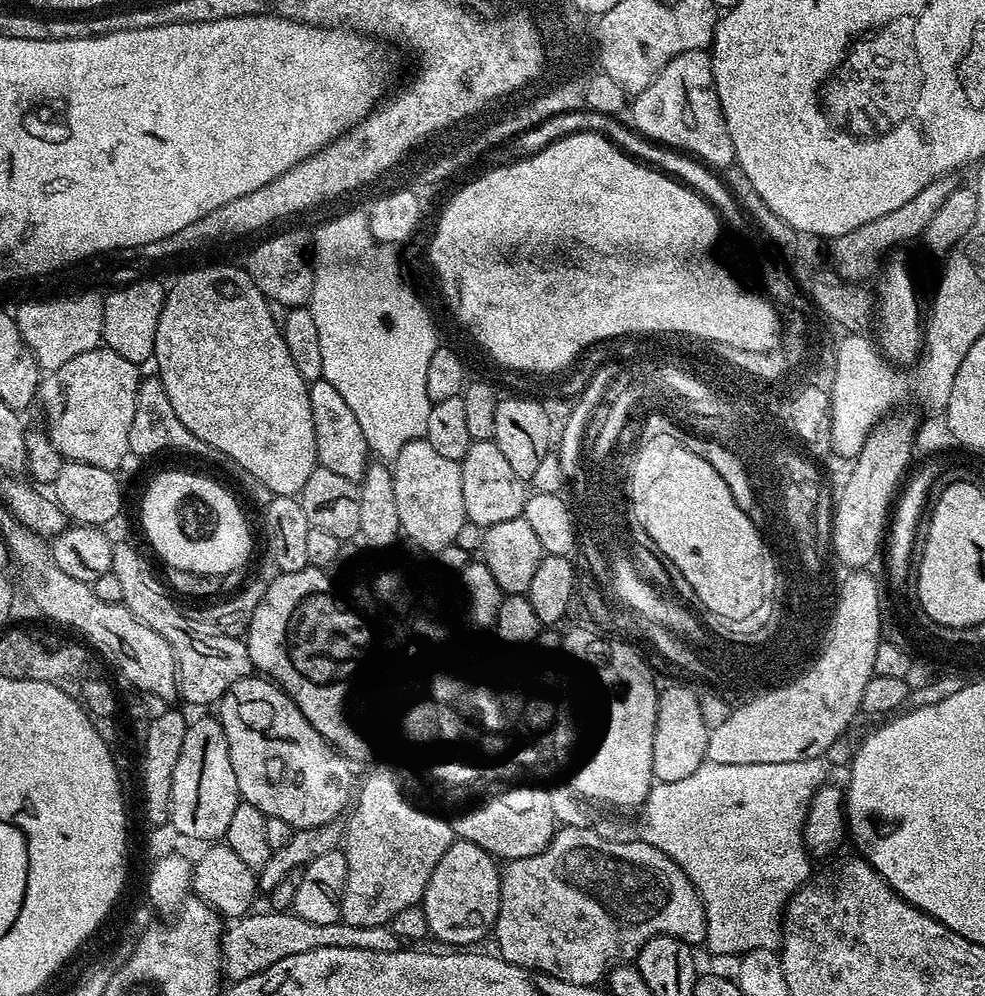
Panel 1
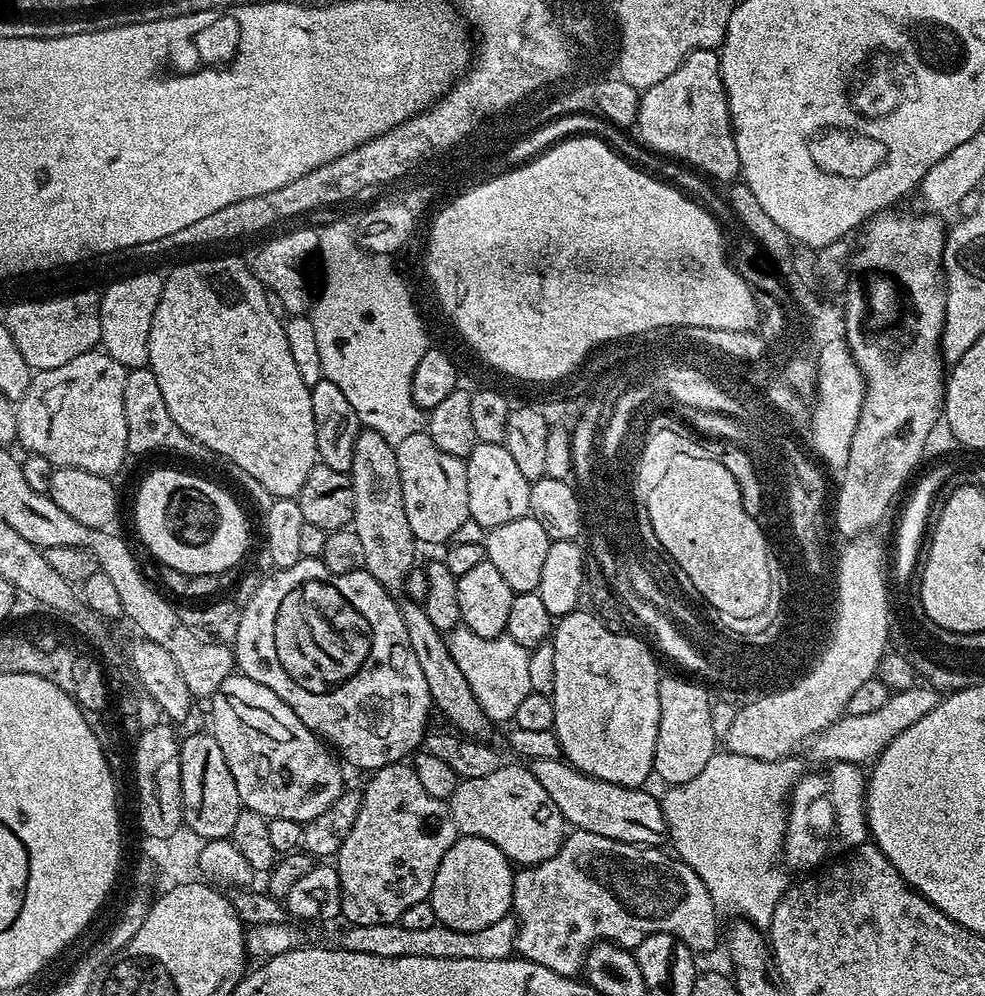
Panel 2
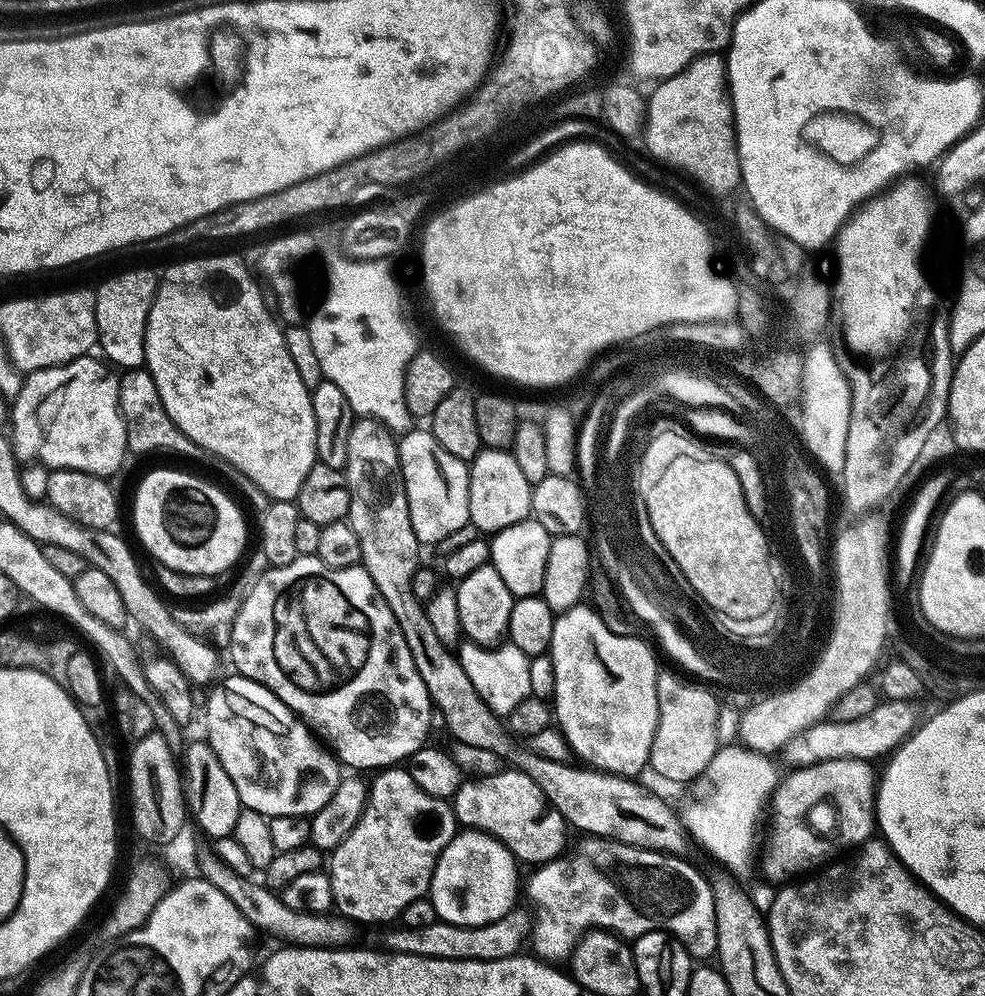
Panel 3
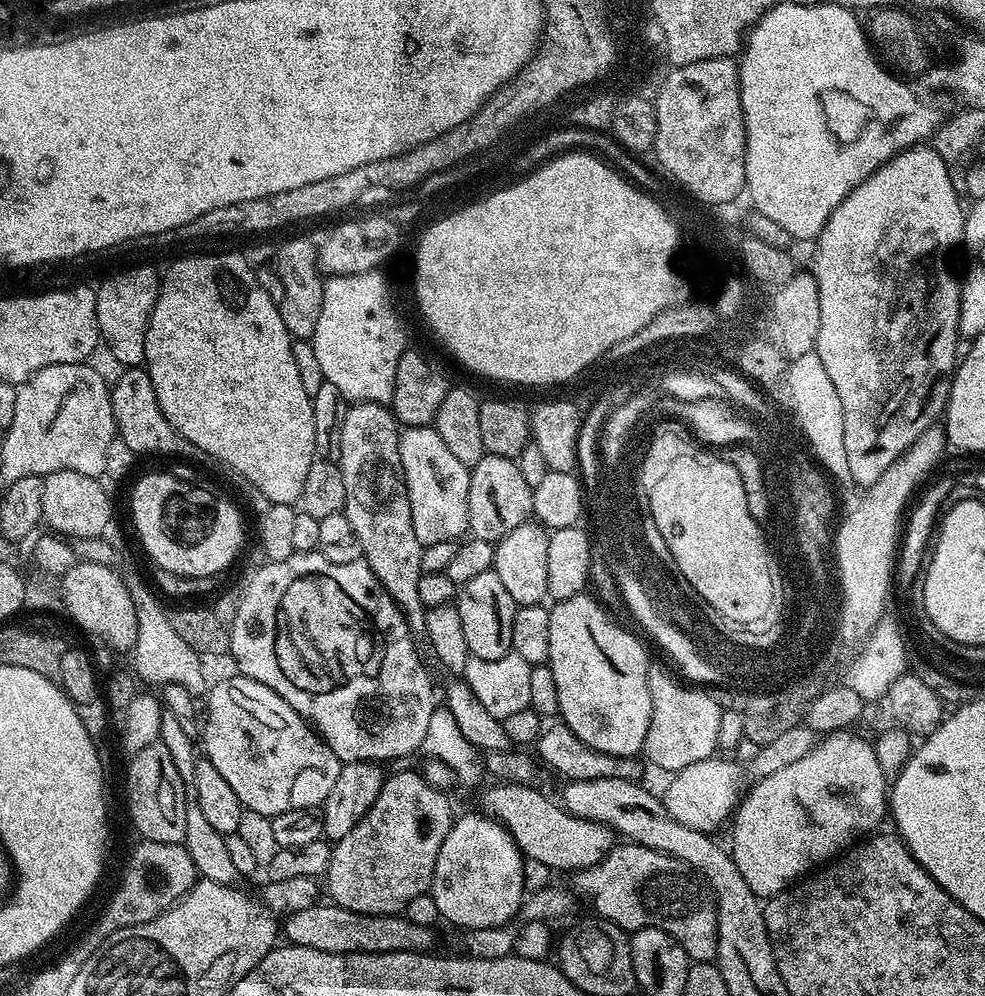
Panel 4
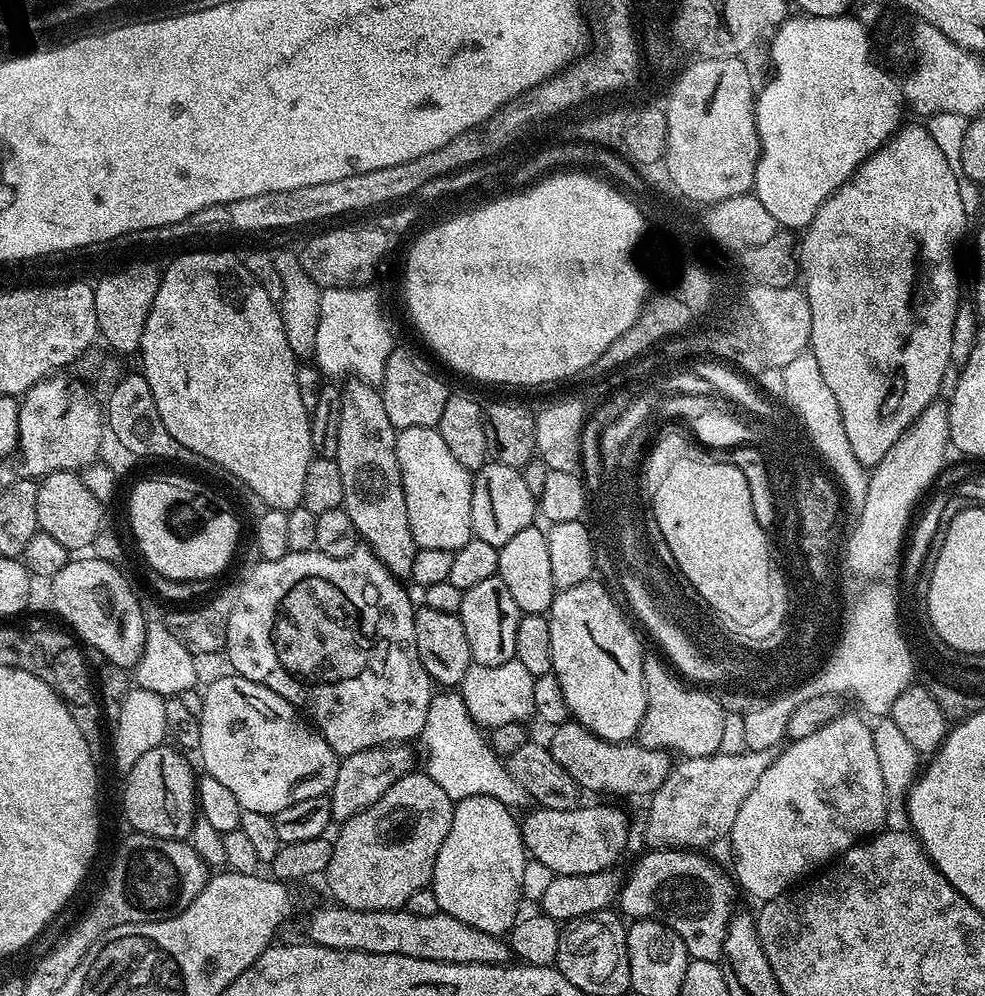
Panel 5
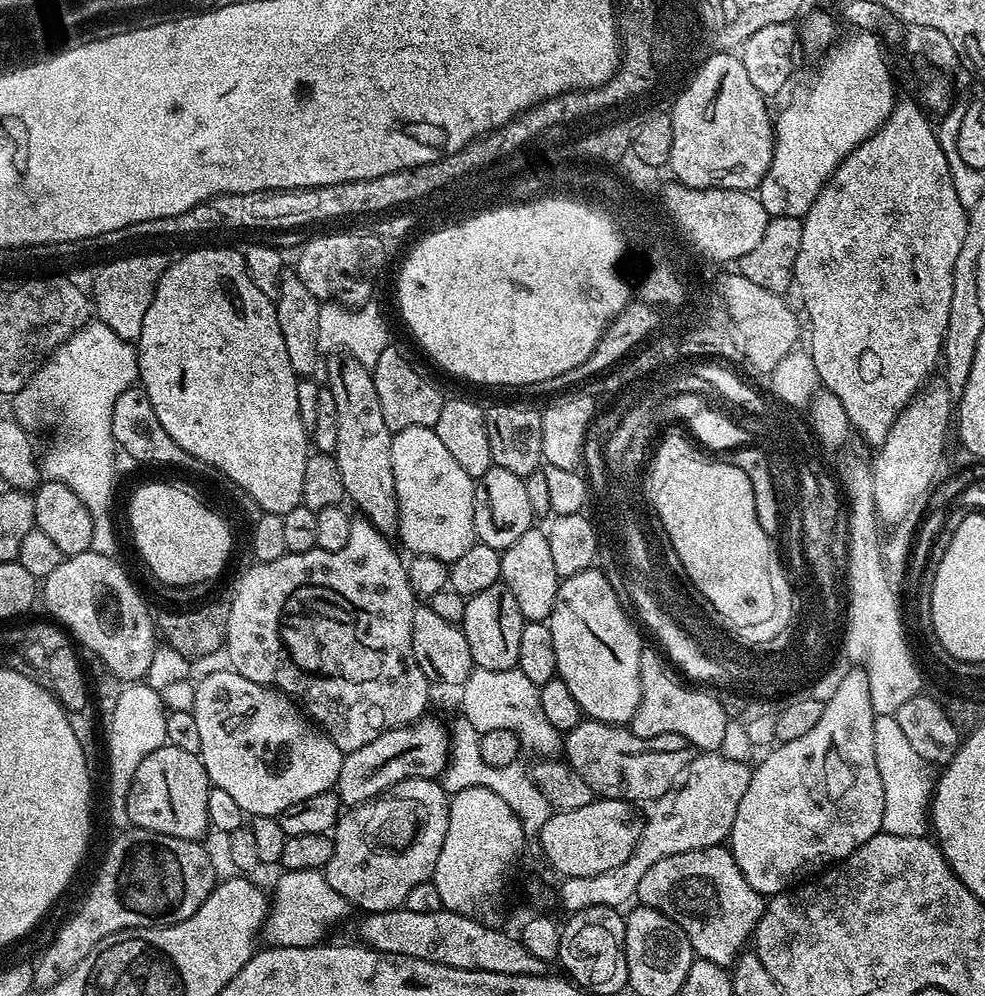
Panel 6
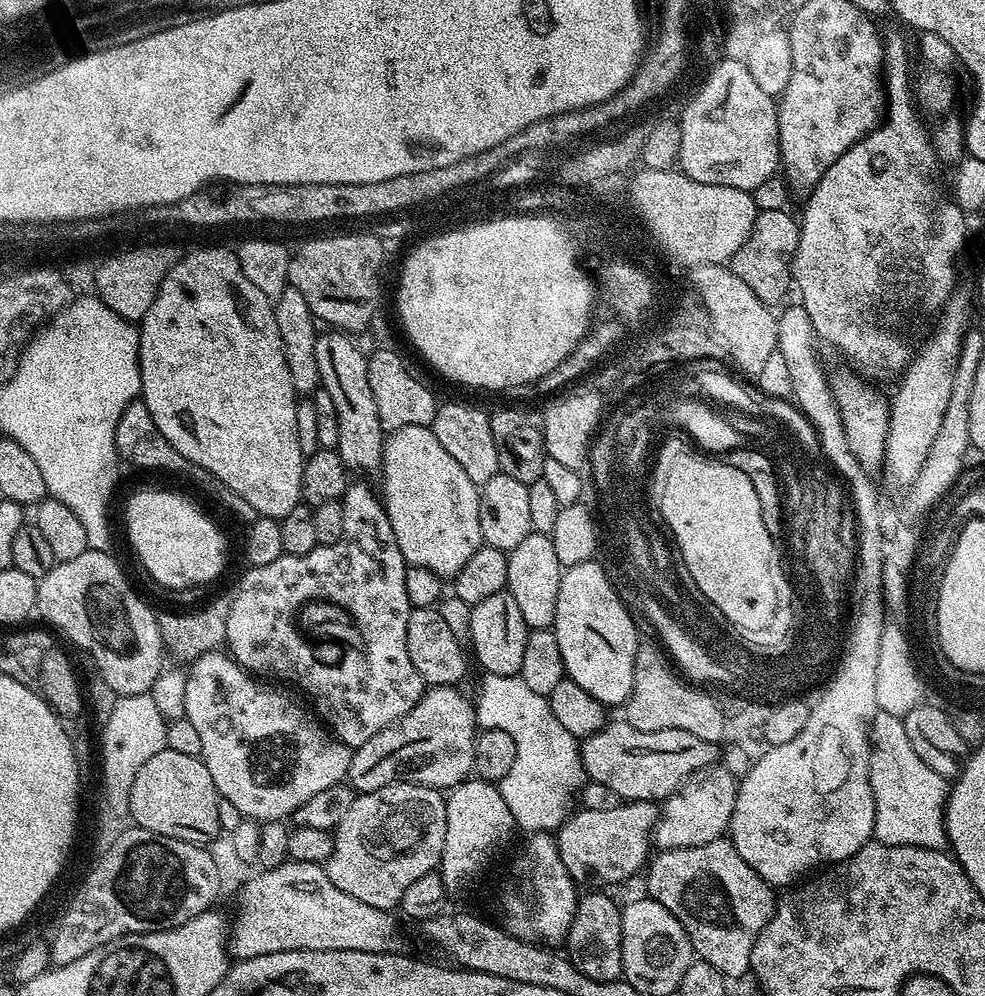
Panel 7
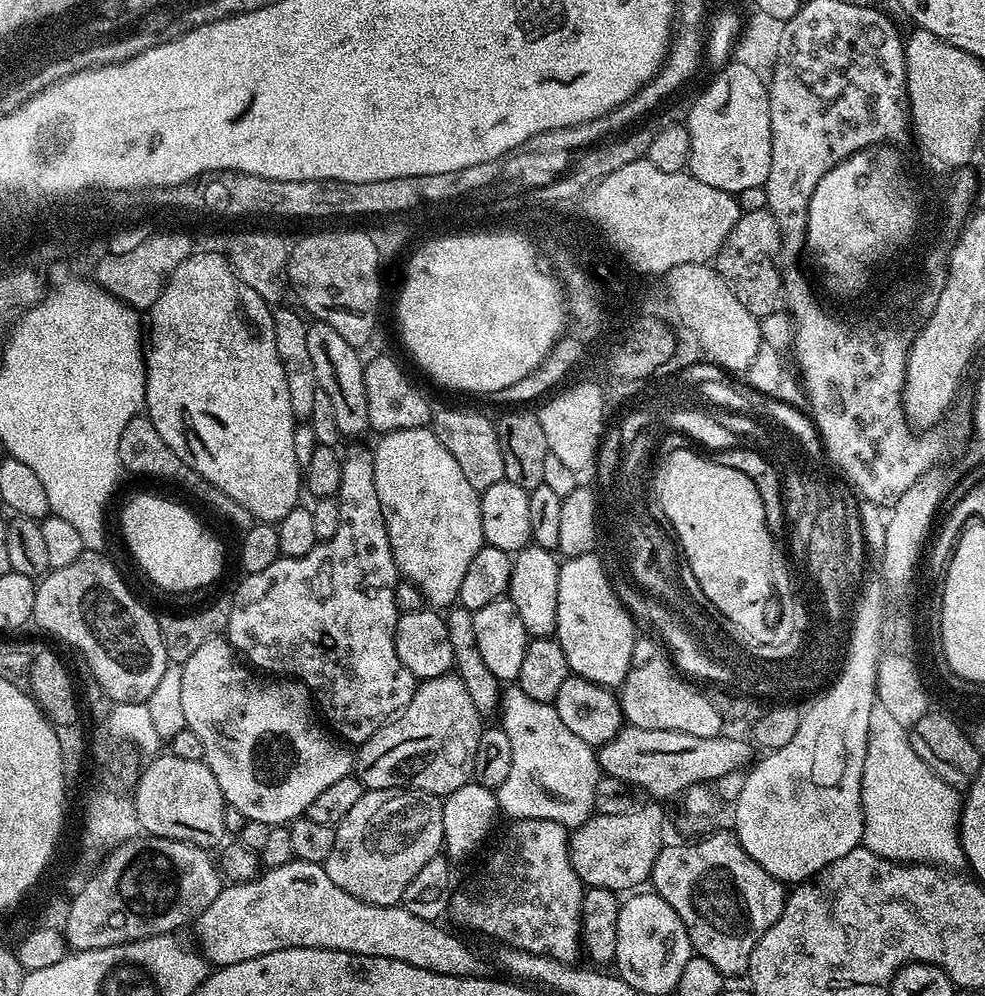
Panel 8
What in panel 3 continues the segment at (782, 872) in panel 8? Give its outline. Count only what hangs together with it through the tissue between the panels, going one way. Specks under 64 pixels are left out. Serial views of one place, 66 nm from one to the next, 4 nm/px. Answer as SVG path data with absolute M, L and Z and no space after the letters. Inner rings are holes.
M850 758L827 760L818 762L814 766L789 771L787 773L789 776L785 780L783 777L777 783L770 799L772 829L768 832L768 853L764 856L766 879L788 882L793 878L803 877L835 861L841 854L855 849L864 841L873 839L878 828L876 822L878 776L877 773L872 773L872 768L873 765L866 760L851 760Z

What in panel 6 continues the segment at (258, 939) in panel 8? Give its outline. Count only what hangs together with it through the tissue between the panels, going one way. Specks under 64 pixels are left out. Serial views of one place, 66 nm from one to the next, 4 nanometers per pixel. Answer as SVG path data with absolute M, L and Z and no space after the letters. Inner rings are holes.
M294 870L283 875L277 878L276 889L270 892L270 911L262 929L263 943L274 948L312 948L327 937L324 935L335 924L347 918L349 902L330 886L323 871Z

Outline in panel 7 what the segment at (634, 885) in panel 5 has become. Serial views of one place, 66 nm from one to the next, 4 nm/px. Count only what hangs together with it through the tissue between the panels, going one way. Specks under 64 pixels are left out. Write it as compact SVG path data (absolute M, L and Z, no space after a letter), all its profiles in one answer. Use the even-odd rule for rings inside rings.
M721 838L706 842L706 846L675 848L669 852L657 851L647 865L648 892L686 930L693 953L710 962L725 978L748 976L752 963L750 954L758 934L776 912L778 899L773 885L768 884L738 854L731 839Z

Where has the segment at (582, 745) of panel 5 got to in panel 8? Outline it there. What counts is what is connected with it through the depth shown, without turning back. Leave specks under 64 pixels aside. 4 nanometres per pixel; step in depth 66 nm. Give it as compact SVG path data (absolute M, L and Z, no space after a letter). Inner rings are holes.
M624 726L621 727L617 736L610 738L610 742L599 745L598 759L603 775L618 778L622 782L631 784L641 793L649 792L652 795L649 797L660 798L656 796L676 795L679 797L693 784L716 782L723 775L730 774L731 771L747 769L753 759L751 747L753 748L753 745L748 740L735 741L722 735L698 738L698 734L682 734L678 730L642 730L641 728Z

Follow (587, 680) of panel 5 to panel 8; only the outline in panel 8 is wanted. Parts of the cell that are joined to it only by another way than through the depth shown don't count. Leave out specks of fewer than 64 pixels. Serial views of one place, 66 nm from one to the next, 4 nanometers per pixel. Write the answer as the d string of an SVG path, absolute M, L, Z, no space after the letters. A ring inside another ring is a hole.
M599 555L569 556L561 563L558 574L558 622L554 638L566 654L569 673L586 678L604 688L619 689L626 678L626 670L630 670L630 654L634 650L634 642L638 639L635 622L637 621L625 607L624 601L612 588Z

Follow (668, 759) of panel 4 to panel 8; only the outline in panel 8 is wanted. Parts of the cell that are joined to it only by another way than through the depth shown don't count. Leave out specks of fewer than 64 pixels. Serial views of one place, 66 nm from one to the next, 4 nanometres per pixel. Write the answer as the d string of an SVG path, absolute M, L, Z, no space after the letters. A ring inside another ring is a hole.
M641 635L634 642L630 670L626 670L626 678L618 689L625 721L631 727L642 730L678 730L682 734L698 734L698 738L721 735L718 710L709 693L699 692L695 683L685 679L667 647L659 639L649 636Z

